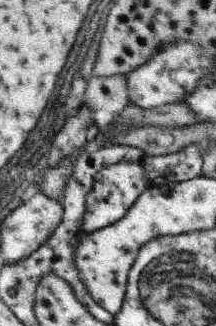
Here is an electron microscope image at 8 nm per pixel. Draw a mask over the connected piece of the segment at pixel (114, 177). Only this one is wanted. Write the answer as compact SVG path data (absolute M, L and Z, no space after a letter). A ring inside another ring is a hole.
M121 161L104 166L96 176L93 176L93 186L85 198L85 214L83 214L83 224L79 226L82 234L109 226L125 216L125 213L139 194L147 189L147 175L142 162L132 163Z

